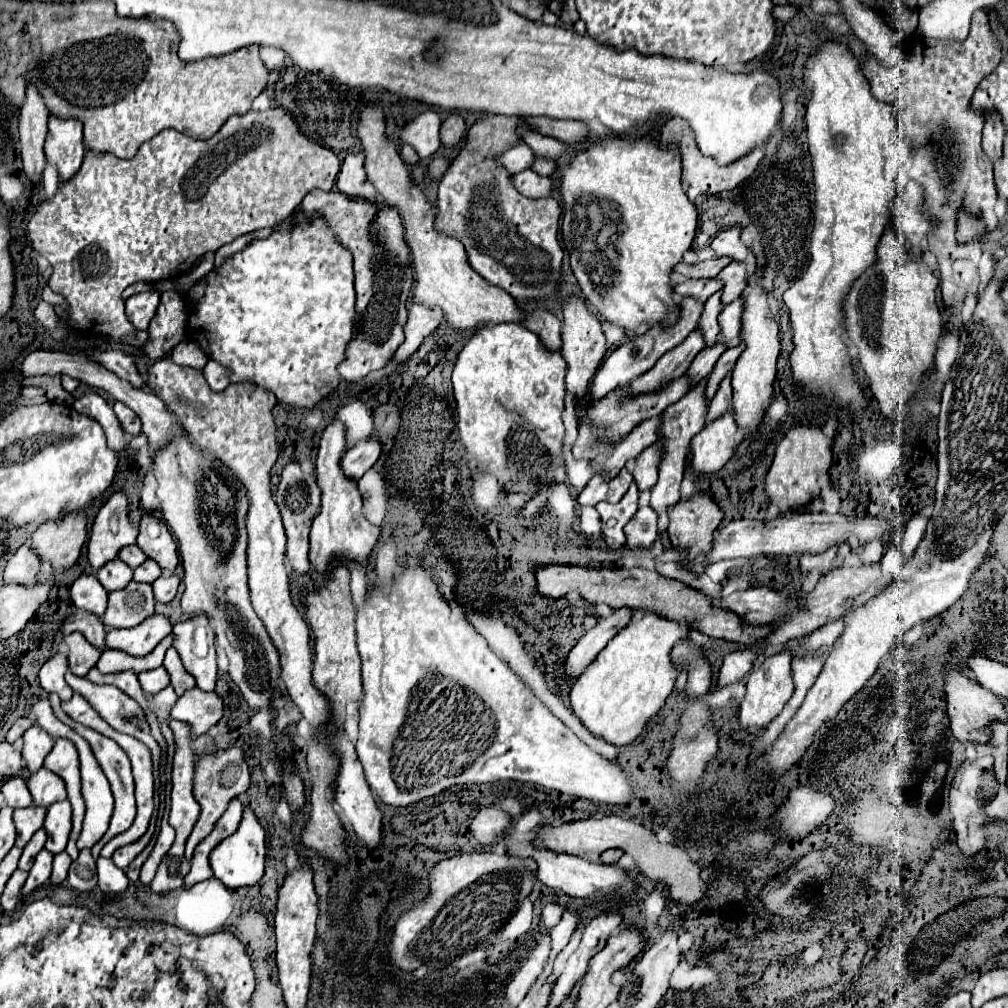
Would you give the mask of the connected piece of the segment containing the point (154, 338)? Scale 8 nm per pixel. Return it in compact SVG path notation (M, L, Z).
M174 291L160 293L160 305L148 327L148 341L142 351L150 359L162 359L176 347L186 335L188 309L182 295Z

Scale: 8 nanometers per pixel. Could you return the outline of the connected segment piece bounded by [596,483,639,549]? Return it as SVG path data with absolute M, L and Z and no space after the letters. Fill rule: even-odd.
M632 483L628 493L622 497L620 503L598 503L596 509L602 517L602 533L604 541L608 547L618 549L626 545L626 535L624 535L624 525L634 517L638 509L639 489Z

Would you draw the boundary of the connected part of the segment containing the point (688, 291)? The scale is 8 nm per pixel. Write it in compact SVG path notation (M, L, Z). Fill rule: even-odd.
M686 279L678 285L674 285L676 297L694 297L698 301L706 301L710 295L714 295L720 289L720 281L716 279Z

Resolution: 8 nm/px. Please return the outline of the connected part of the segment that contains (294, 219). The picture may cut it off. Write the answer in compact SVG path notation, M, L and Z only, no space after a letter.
M296 209L290 215L290 219L284 219L278 225L274 225L274 231L272 231L270 237L252 239L242 251L234 253L232 257L226 257L220 267L212 269L204 277L204 283L206 283L204 295L196 301L194 313L192 313L192 319L190 319L190 325L188 325L188 339L196 341L200 345L200 349L206 353L208 359L214 359L216 363L220 363L222 367L226 367L230 371L230 383L258 385L258 387L274 393L280 403L286 403L290 407L302 407L302 409L312 409L314 405L318 405L326 395L330 395L338 387L340 373L336 371L336 367L344 361L346 345L352 339L354 319L356 319L356 307L354 307L356 291L354 291L354 273L352 273L350 251L334 237L334 231L326 225L326 219L322 215L302 213L300 209Z

